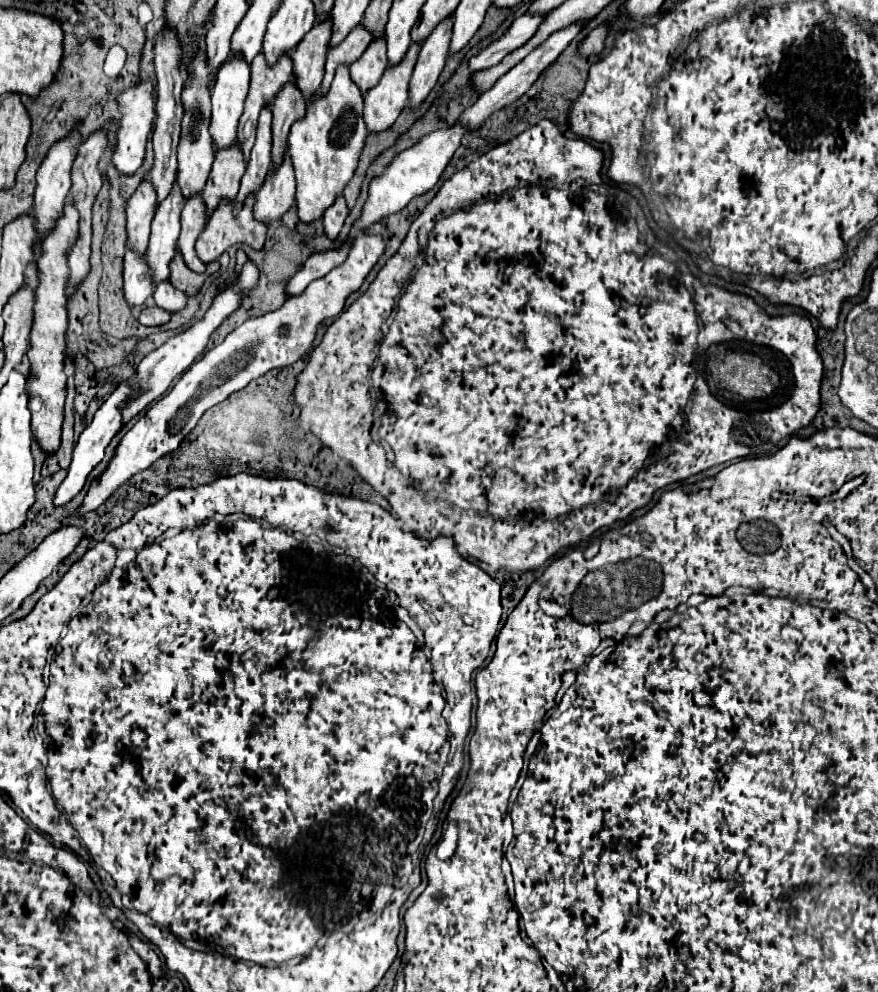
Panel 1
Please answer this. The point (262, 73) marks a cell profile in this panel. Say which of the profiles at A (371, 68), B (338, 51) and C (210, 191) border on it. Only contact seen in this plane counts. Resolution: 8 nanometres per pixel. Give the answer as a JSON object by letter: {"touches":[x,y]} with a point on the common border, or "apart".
{"A":"apart","B":"apart","C":{"touches":[241,150]}}

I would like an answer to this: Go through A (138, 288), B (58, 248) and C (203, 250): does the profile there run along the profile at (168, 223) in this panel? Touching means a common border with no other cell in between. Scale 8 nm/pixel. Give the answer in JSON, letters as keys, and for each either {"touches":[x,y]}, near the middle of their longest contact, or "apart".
{"A":{"touches":[149,268]},"B":"apart","C":"apart"}

